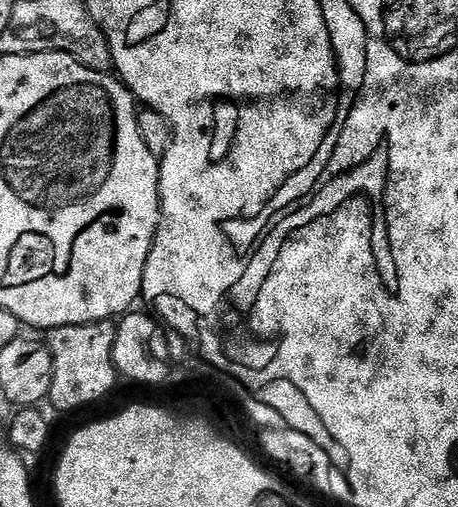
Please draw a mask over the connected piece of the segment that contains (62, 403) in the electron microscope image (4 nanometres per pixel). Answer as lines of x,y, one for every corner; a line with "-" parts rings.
113,320
87,325
56,327
45,334
44,344
52,355
52,387
49,404
58,409
82,409
106,397
120,381
114,365
116,325

